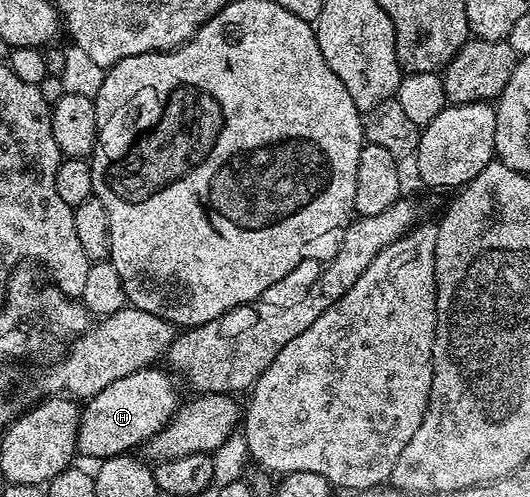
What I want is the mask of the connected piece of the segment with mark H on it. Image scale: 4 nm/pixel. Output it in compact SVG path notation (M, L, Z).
M157 369L131 372L131 376L107 384L103 392L81 406L77 448L82 455L104 460L136 451L136 446L137 449L144 447L151 436L158 434L172 420L179 405L174 379L164 369Z

